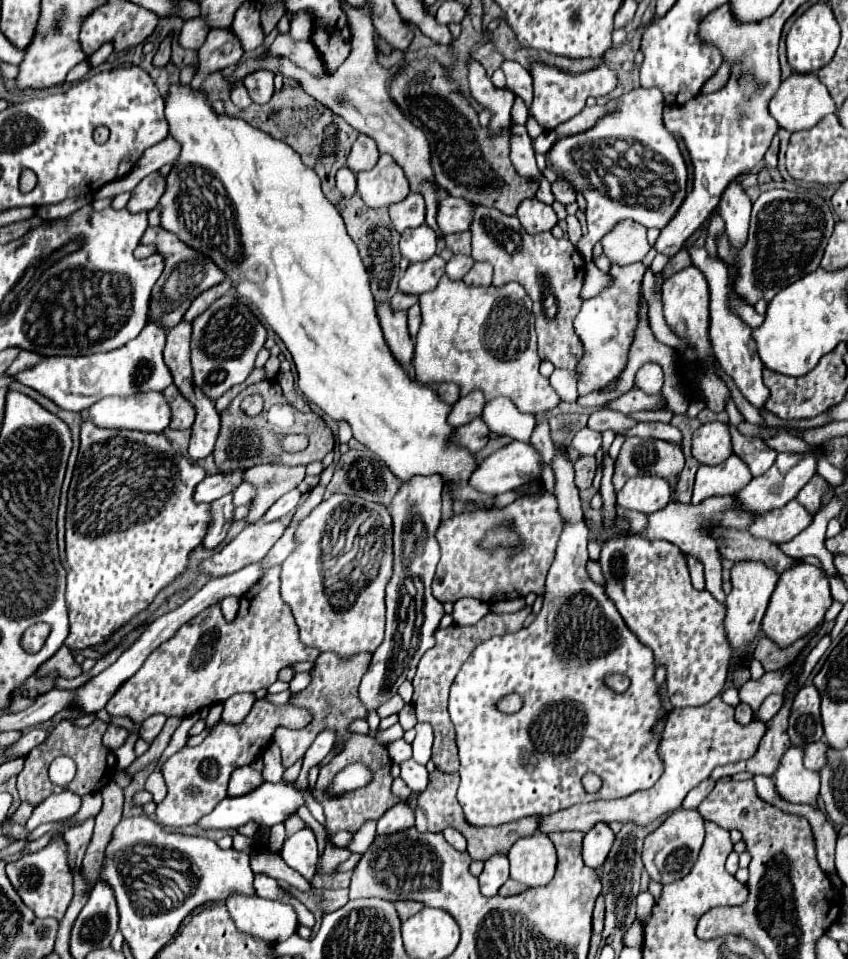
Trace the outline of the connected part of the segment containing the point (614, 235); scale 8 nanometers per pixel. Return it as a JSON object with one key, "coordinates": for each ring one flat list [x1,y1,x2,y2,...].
{"coordinates":[[632,220,620,222,612,232,602,238,604,254,616,264,640,262,652,248,646,240,646,228]]}

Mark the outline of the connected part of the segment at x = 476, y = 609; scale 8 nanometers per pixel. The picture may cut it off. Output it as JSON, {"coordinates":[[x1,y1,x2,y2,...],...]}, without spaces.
{"coordinates":[[464,598,454,604,452,618,456,624,476,624,480,618,490,614,490,604,476,598]]}

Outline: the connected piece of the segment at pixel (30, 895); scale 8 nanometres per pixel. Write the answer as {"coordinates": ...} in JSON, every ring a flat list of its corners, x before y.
{"coordinates":[[62,836,52,840,44,850,40,850,36,854,28,854,14,864,8,864,6,874,8,874,14,890,22,898,22,902,38,918,56,918,56,920,64,918,68,904,72,900,74,888,72,888,72,874,68,870,68,862,66,862,66,844,64,844]]}

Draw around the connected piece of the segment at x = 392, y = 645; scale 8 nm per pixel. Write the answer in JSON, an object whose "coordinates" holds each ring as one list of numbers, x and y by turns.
{"coordinates":[[438,474,416,476,408,484,402,484,390,504,394,522,394,572,386,586,386,636,376,648,360,684,360,700,366,704,366,710,376,710,390,700,406,680,412,658,420,662,424,652,434,646,434,632,444,616,442,604,430,590,440,560,440,548,434,540,434,532,440,524,440,508,442,478]]}

